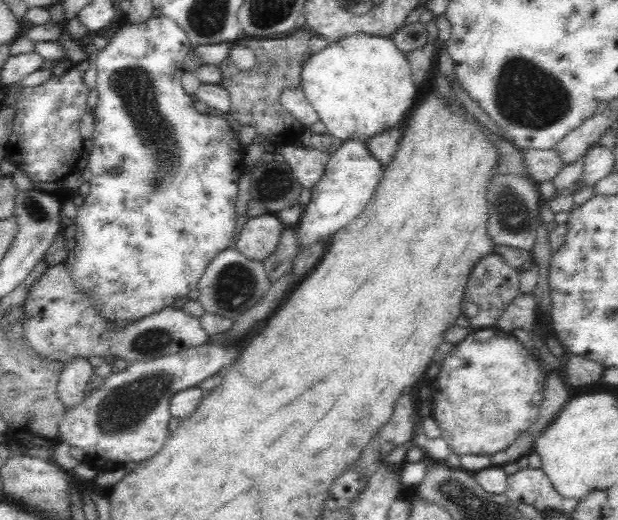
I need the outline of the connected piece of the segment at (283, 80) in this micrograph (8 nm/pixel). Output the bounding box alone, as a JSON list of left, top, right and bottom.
[218,27,313,143]

